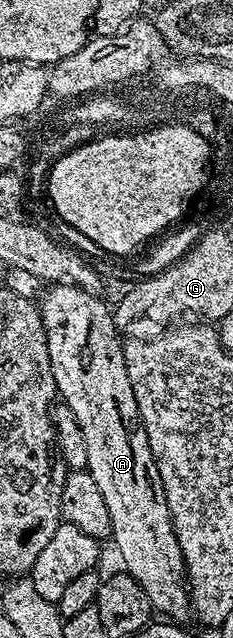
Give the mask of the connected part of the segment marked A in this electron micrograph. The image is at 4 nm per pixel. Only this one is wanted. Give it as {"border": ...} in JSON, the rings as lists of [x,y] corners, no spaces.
{"border":[[[52,284],[42,293],[41,311],[43,325],[49,346],[49,362],[53,366],[55,391],[62,403],[77,414],[81,422],[81,434],[85,434],[87,451],[86,471],[93,479],[105,498],[105,506],[111,519],[110,539],[115,540],[115,548],[123,559],[122,567],[145,590],[152,609],[164,612],[171,622],[187,622],[192,619],[191,594],[187,587],[187,567],[181,554],[175,527],[169,514],[169,502],[165,502],[165,490],[161,486],[161,474],[149,450],[149,438],[141,422],[141,410],[137,410],[137,398],[129,382],[129,370],[123,357],[124,341],[119,340],[120,329],[115,327],[112,309],[103,300],[98,300],[95,292],[87,292],[76,284]]]}

